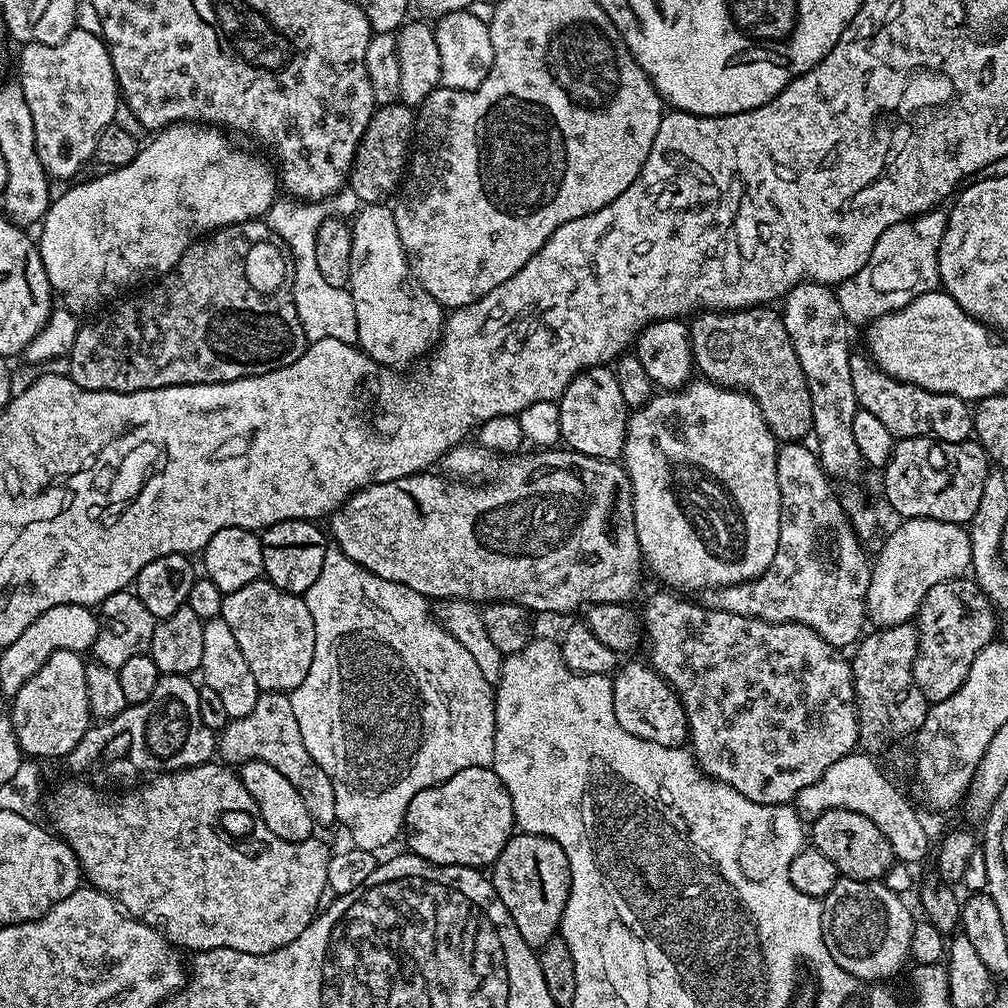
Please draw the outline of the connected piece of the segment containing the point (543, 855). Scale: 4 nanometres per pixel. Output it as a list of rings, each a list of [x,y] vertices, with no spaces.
[[[514,834],[491,865],[490,879],[496,896],[510,910],[510,918],[514,918],[514,926],[518,926],[518,934],[522,934],[524,941],[533,950],[550,943],[552,935],[559,933],[570,890],[570,866],[562,846],[548,836]]]

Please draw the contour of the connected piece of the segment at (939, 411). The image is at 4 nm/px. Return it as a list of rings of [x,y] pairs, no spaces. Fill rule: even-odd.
[[[853,354],[850,358],[850,382],[854,382],[857,405],[863,411],[874,414],[874,418],[878,418],[892,436],[928,436],[931,440],[942,442],[962,442],[973,435],[974,412],[965,401],[890,378],[871,359],[861,356]]]

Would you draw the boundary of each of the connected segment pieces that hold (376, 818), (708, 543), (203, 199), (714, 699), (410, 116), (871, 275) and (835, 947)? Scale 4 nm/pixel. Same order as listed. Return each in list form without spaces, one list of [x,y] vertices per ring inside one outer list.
[[[329,546],[326,558],[322,558],[322,570],[318,570],[318,578],[314,578],[314,586],[303,593],[306,606],[310,610],[310,618],[314,618],[314,662],[310,662],[310,674],[302,678],[302,686],[290,693],[294,706],[294,718],[298,718],[298,730],[302,730],[302,742],[306,742],[306,750],[310,750],[310,758],[326,770],[330,782],[334,786],[336,799],[336,818],[348,827],[352,835],[351,843],[367,852],[379,853],[395,836],[401,835],[404,827],[404,811],[410,806],[410,798],[422,790],[435,784],[446,782],[458,770],[466,770],[470,766],[487,768],[494,758],[494,734],[496,733],[496,698],[493,685],[482,678],[482,670],[478,670],[478,662],[474,662],[474,654],[454,638],[436,619],[427,596],[418,594],[418,590],[410,590],[410,586],[402,586],[398,582],[386,582],[386,578],[378,578],[370,574],[362,566],[358,566],[342,550]]]
[[[703,378],[693,379],[682,388],[675,390],[664,390],[659,394],[653,395],[648,404],[635,409],[628,417],[628,429],[626,430],[626,438],[624,439],[624,454],[622,457],[622,467],[628,473],[630,478],[630,486],[632,487],[632,505],[634,506],[634,526],[636,527],[636,537],[640,543],[640,555],[643,563],[652,567],[653,572],[666,584],[669,589],[675,590],[680,594],[699,594],[705,588],[725,588],[728,584],[747,584],[748,581],[761,576],[770,566],[770,562],[774,562],[774,554],[778,550],[778,538],[780,537],[780,511],[782,510],[782,498],[778,490],[778,462],[776,461],[776,449],[778,441],[776,435],[770,430],[770,426],[766,426],[766,418],[762,418],[762,410],[758,410],[758,406],[754,402],[754,398],[747,392],[740,392],[737,388],[723,388],[721,384],[712,384]]]
[[[185,122],[159,129],[153,136],[156,137],[149,144],[141,147],[134,162],[105,171],[105,176],[96,176],[85,184],[76,184],[49,203],[39,229],[40,257],[53,293],[59,299],[61,296],[63,307],[75,314],[94,307],[115,290],[116,284],[136,284],[147,276],[165,276],[191,244],[218,228],[261,219],[277,199],[278,176],[273,165],[260,156],[247,156],[231,148],[221,129]]]
[[[672,590],[662,591],[664,592],[654,593],[645,602],[644,612],[642,610],[642,632],[646,637],[646,646],[648,642],[646,660],[679,696],[688,719],[690,751],[705,776],[711,776],[713,780],[730,784],[734,790],[738,790],[738,794],[750,798],[750,802],[792,804],[799,792],[806,790],[806,786],[818,782],[818,778],[822,778],[822,774],[826,774],[826,770],[830,770],[834,762],[857,751],[860,744],[860,715],[856,709],[852,666],[849,657],[841,649],[830,646],[826,638],[822,638],[805,624],[775,624],[758,618],[746,618],[742,614],[730,614],[722,610],[705,608],[695,599],[685,598]]]
[[[401,102],[377,107],[359,142],[355,162],[349,172],[348,188],[355,199],[361,199],[360,202],[364,204],[379,204],[387,201],[397,191],[414,135],[415,111],[411,107]]]
[[[943,207],[934,208],[923,216],[913,216],[910,220],[890,226],[890,230],[874,242],[874,250],[870,250],[866,266],[862,266],[852,280],[842,282],[835,289],[838,306],[842,306],[842,314],[849,325],[867,325],[879,316],[890,314],[902,306],[910,306],[910,302],[922,294],[935,292],[941,287],[938,250],[947,225],[948,212]]]
[[[849,876],[841,878],[834,890],[822,897],[822,938],[826,942],[826,950],[830,950],[830,958],[834,958],[834,962],[838,962],[846,974],[856,977],[860,982],[884,980],[894,975],[904,963],[909,963],[912,954],[914,915],[904,901],[903,895],[888,889],[879,880],[855,880]]]

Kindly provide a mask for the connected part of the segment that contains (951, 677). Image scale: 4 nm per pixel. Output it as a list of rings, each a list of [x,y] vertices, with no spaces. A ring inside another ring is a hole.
[[[957,578],[935,584],[926,594],[926,598],[922,598],[922,606],[914,617],[914,623],[918,630],[914,682],[918,682],[918,690],[922,690],[929,702],[950,698],[950,694],[954,694],[964,685],[970,674],[970,666],[974,666],[974,658],[978,658],[978,654],[987,644],[993,643],[998,632],[998,614],[972,578]]]

